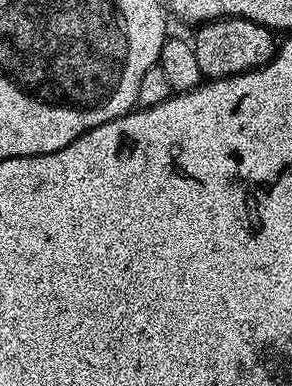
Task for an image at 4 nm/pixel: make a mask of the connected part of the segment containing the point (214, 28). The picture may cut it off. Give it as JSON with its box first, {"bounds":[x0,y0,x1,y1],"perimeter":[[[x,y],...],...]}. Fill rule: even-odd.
{"bounds":[192,17,276,81],"perimeter":[[[218,17],[214,21],[203,21],[193,33],[192,44],[196,63],[200,67],[203,78],[211,81],[235,77],[250,69],[258,69],[259,66],[266,65],[273,57],[276,48],[276,37],[272,30],[243,17]]]}

